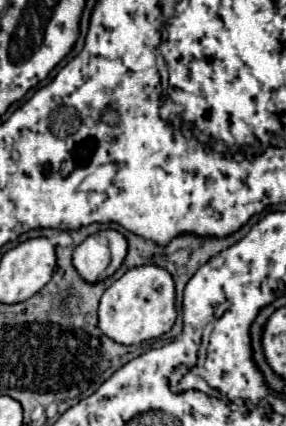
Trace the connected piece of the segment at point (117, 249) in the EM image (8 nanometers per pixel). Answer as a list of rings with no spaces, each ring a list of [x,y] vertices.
[[[113,229],[89,235],[73,253],[73,265],[89,283],[111,277],[127,255],[127,239]]]

